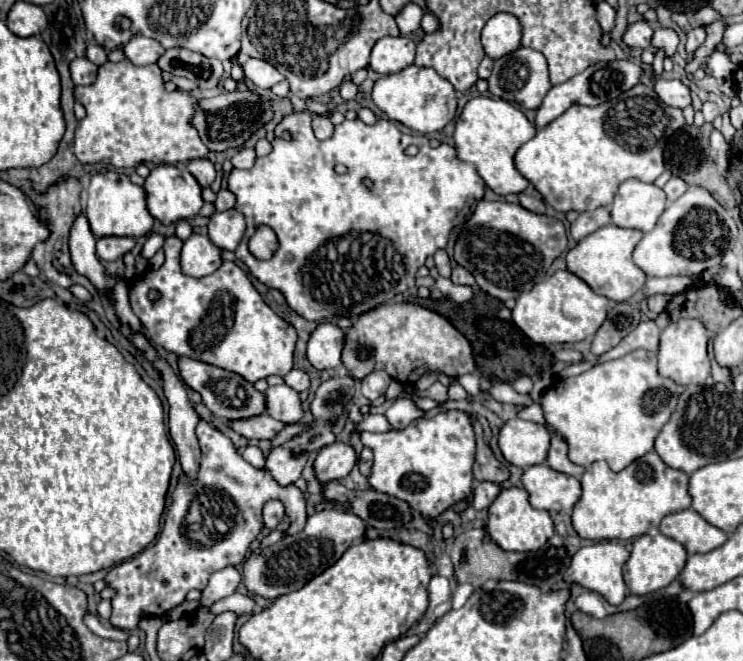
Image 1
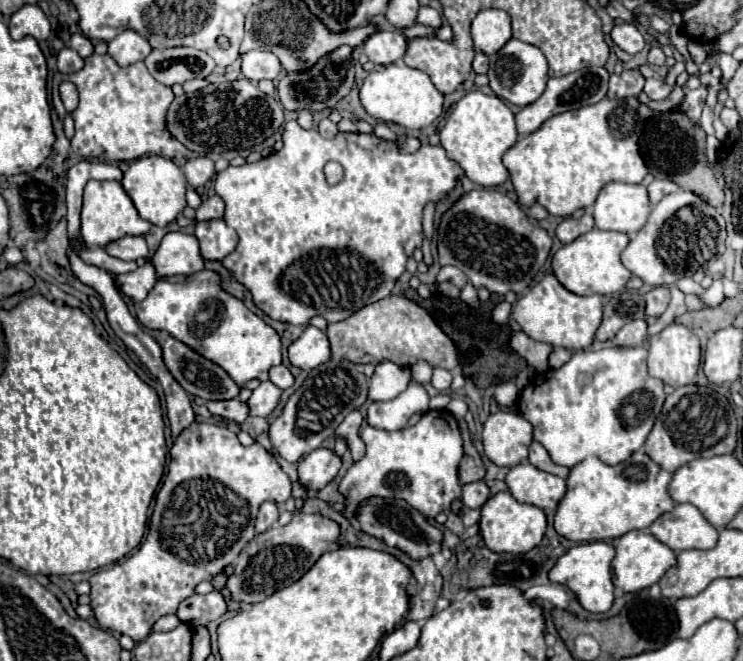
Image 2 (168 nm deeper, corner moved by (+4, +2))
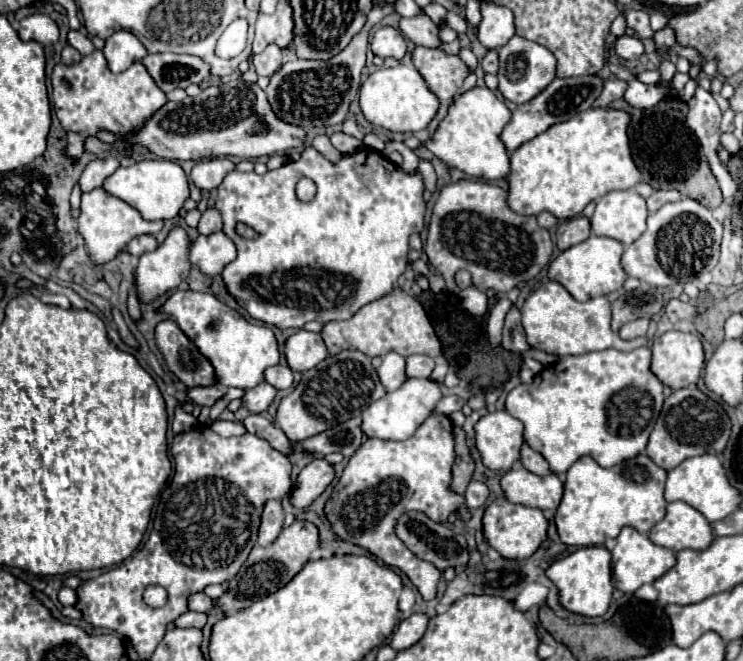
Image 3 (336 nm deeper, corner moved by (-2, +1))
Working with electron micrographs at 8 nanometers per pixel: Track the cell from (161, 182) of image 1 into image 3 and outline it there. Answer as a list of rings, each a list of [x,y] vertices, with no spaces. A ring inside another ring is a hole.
[[[141,160],[129,168],[119,168],[111,174],[103,188],[139,210],[145,220],[173,220],[189,198],[189,182],[183,168],[173,160]]]

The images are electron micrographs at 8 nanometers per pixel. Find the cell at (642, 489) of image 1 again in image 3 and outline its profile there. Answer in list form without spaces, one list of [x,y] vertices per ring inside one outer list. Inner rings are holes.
[[[639,454],[613,468],[601,468],[589,456],[579,458],[567,470],[563,500],[555,514],[561,540],[567,546],[599,546],[607,538],[617,538],[625,526],[649,532],[661,518],[665,518],[665,480],[667,472],[647,454]]]

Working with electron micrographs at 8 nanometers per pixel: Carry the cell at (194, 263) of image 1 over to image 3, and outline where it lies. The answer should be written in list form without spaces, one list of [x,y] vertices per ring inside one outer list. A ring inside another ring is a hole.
[[[173,228],[165,238],[165,242],[155,252],[147,252],[139,258],[139,264],[135,268],[135,280],[137,280],[137,294],[141,300],[153,300],[165,294],[167,290],[177,288],[187,278],[191,270],[189,248],[191,248],[191,242],[187,232],[183,228]]]

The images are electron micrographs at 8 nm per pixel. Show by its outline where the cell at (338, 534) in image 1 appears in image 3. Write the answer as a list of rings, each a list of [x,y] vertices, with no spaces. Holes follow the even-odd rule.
[[[295,520],[291,526],[281,530],[281,534],[277,536],[277,540],[273,544],[269,544],[269,546],[255,544],[247,562],[237,572],[237,576],[229,582],[229,590],[217,600],[217,604],[221,606],[221,610],[225,614],[233,614],[235,610],[249,608],[253,602],[263,600],[265,596],[269,596],[269,594],[277,592],[279,588],[283,588],[285,584],[289,584],[299,574],[299,570],[309,562],[311,552],[317,548],[319,548],[319,528],[313,522]]]

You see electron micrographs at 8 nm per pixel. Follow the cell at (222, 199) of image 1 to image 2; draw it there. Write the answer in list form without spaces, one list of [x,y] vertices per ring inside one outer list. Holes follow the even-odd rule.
[[[219,195],[209,197],[201,203],[201,207],[195,211],[195,221],[211,221],[211,219],[221,219],[225,213],[225,205]]]

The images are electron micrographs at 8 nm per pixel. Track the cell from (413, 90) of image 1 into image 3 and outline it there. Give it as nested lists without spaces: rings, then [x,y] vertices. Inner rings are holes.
[[[405,62],[393,68],[379,68],[377,72],[373,72],[361,84],[359,104],[361,104],[363,116],[371,124],[383,126],[385,130],[391,130],[391,132],[407,132],[407,134],[427,128],[427,124],[435,118],[439,110],[439,100],[429,90],[419,70],[413,64],[405,64]]]

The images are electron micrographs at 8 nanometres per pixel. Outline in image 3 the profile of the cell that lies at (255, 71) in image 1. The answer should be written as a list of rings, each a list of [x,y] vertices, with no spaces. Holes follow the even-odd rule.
[[[269,44],[261,54],[251,58],[251,64],[255,66],[257,76],[273,76],[281,68],[281,48]]]

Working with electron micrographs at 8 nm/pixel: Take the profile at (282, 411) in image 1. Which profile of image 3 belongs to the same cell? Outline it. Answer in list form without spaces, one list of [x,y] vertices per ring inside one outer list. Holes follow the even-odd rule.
[[[261,382],[259,386],[255,386],[255,388],[251,388],[251,390],[245,392],[243,406],[251,414],[263,414],[271,406],[275,394],[277,394],[277,388],[275,386],[269,386],[267,382]]]

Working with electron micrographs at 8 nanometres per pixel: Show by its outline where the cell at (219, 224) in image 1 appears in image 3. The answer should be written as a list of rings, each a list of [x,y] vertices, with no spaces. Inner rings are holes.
[[[223,232],[217,234],[199,234],[191,246],[191,262],[207,276],[221,274],[223,268],[237,258],[237,248],[231,238],[225,238]]]

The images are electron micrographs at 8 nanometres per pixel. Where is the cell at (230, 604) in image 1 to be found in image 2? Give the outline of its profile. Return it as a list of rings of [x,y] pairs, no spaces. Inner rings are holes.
[[[219,591],[207,593],[207,595],[191,595],[187,597],[179,611],[177,617],[195,627],[195,625],[207,625],[209,621],[215,621],[217,617],[221,617],[227,611],[227,601]]]

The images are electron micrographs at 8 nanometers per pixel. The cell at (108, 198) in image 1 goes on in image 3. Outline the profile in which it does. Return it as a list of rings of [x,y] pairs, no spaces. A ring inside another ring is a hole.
[[[95,188],[93,192],[87,192],[81,196],[81,216],[77,218],[77,228],[85,238],[91,260],[97,264],[103,264],[113,260],[127,246],[129,240],[143,234],[155,236],[163,228],[163,224],[149,224],[147,220],[141,218],[141,214],[133,206],[109,194],[105,188]]]

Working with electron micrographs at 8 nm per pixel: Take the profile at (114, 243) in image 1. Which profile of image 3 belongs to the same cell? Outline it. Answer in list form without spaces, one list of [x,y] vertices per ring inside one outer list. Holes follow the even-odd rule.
[[[139,236],[139,238],[133,238],[129,244],[127,244],[127,252],[133,256],[133,258],[139,258],[141,254],[145,252],[153,252],[157,250],[157,242],[155,242],[155,236]]]

